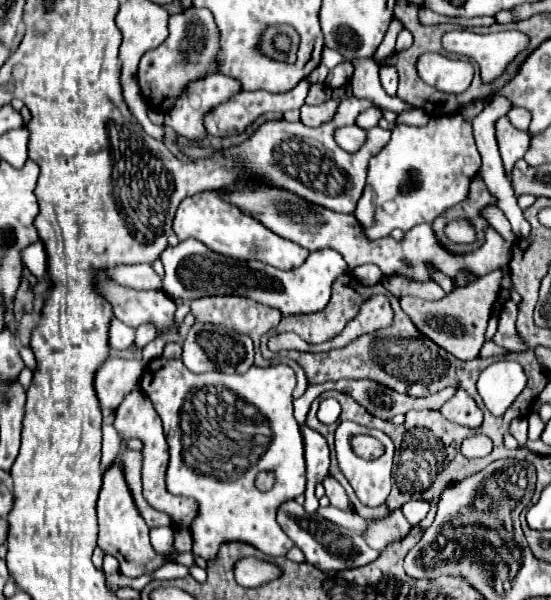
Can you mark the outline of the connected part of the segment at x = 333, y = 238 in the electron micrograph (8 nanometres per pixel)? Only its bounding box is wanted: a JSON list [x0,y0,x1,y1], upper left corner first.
[228,186,512,282]

